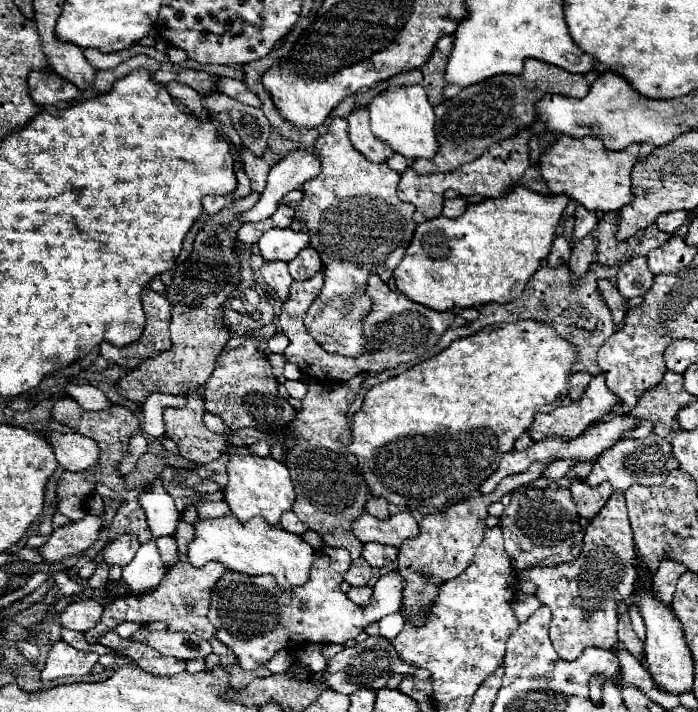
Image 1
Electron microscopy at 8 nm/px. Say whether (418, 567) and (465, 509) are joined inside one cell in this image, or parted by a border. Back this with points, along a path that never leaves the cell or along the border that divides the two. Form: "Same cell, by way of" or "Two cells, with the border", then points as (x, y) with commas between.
Same cell, by way of (433, 537), (452, 510)

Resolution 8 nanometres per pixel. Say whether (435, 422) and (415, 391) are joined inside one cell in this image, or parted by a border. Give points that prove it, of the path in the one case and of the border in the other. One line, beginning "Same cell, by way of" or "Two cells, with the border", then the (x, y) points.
Same cell, by way of (427, 405)

